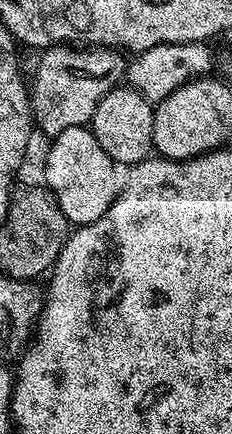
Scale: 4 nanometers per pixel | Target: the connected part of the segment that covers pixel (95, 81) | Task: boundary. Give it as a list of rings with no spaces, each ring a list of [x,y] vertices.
[[[58,45],[42,50],[40,55],[37,76],[31,79],[31,102],[36,130],[40,134],[42,131],[46,137],[63,133],[63,129],[92,124],[99,101],[103,101],[103,97],[107,97],[107,93],[122,82],[127,66],[126,56],[112,47],[84,48],[80,45]]]

